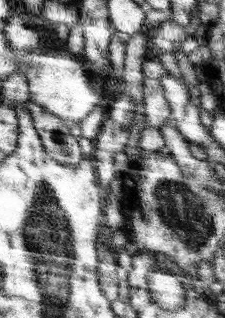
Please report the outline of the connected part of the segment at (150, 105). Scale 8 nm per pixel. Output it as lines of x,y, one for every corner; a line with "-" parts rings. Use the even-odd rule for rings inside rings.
150,77
144,79
141,90
147,128
159,129
163,124
167,124
169,119
172,121
171,110
160,80

